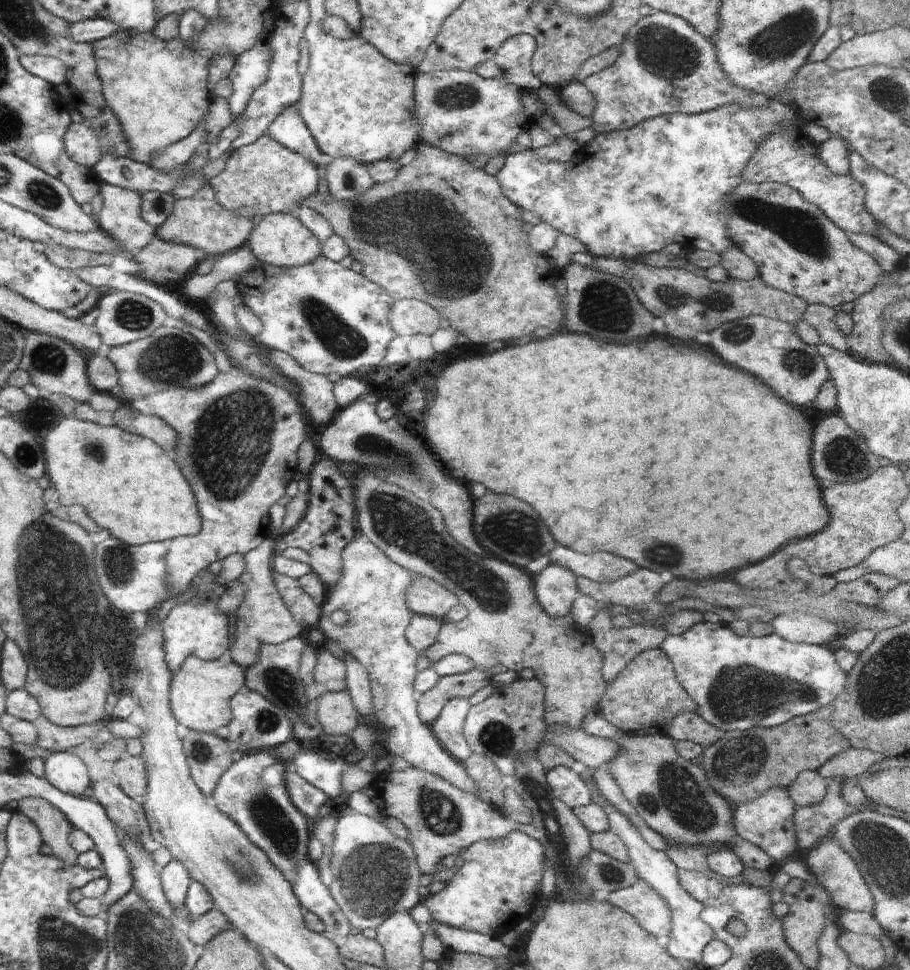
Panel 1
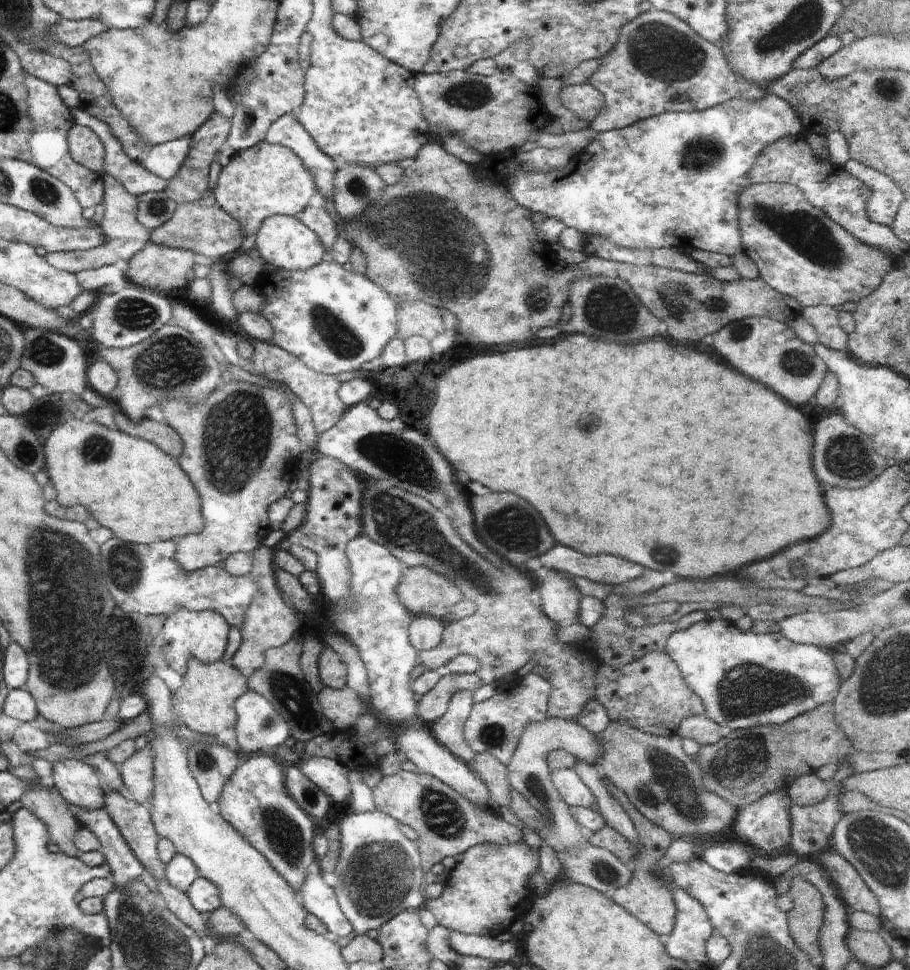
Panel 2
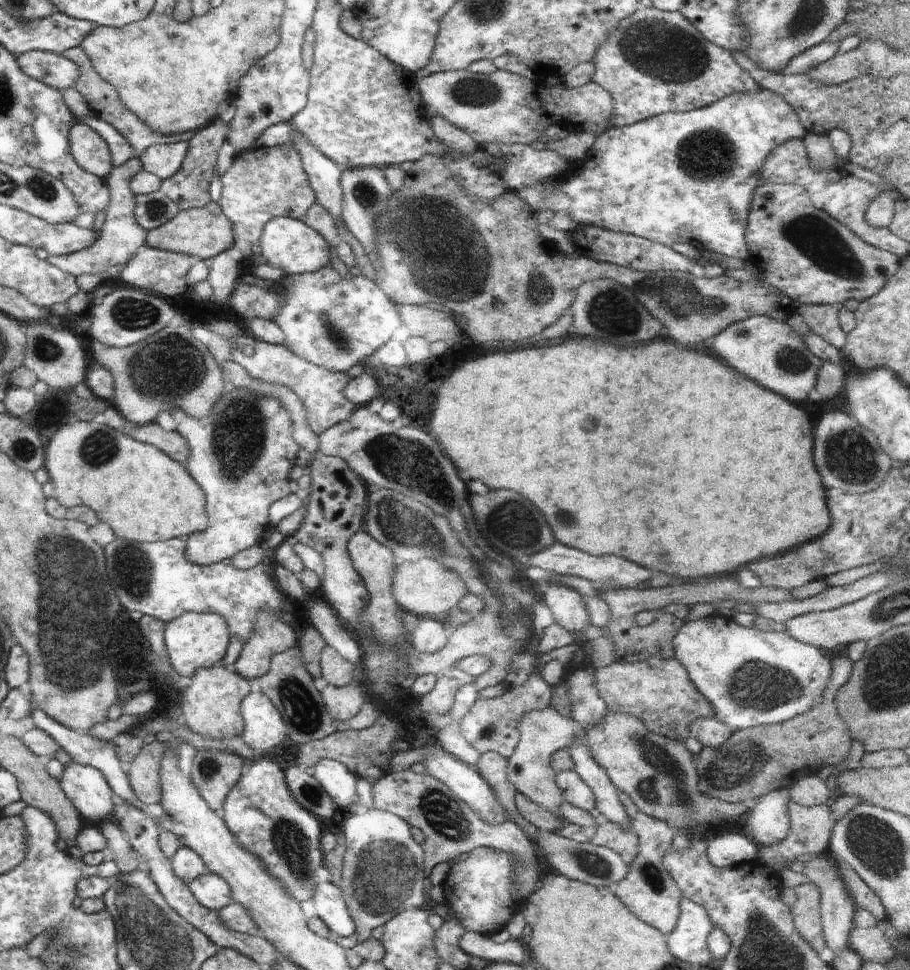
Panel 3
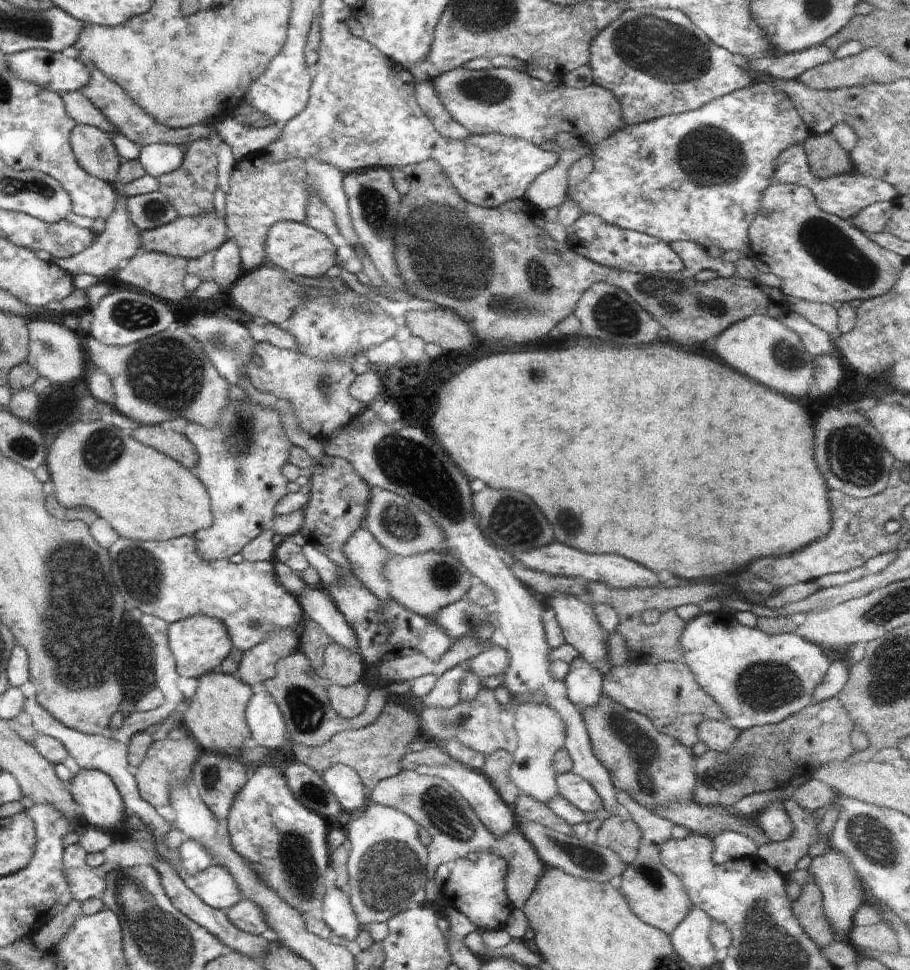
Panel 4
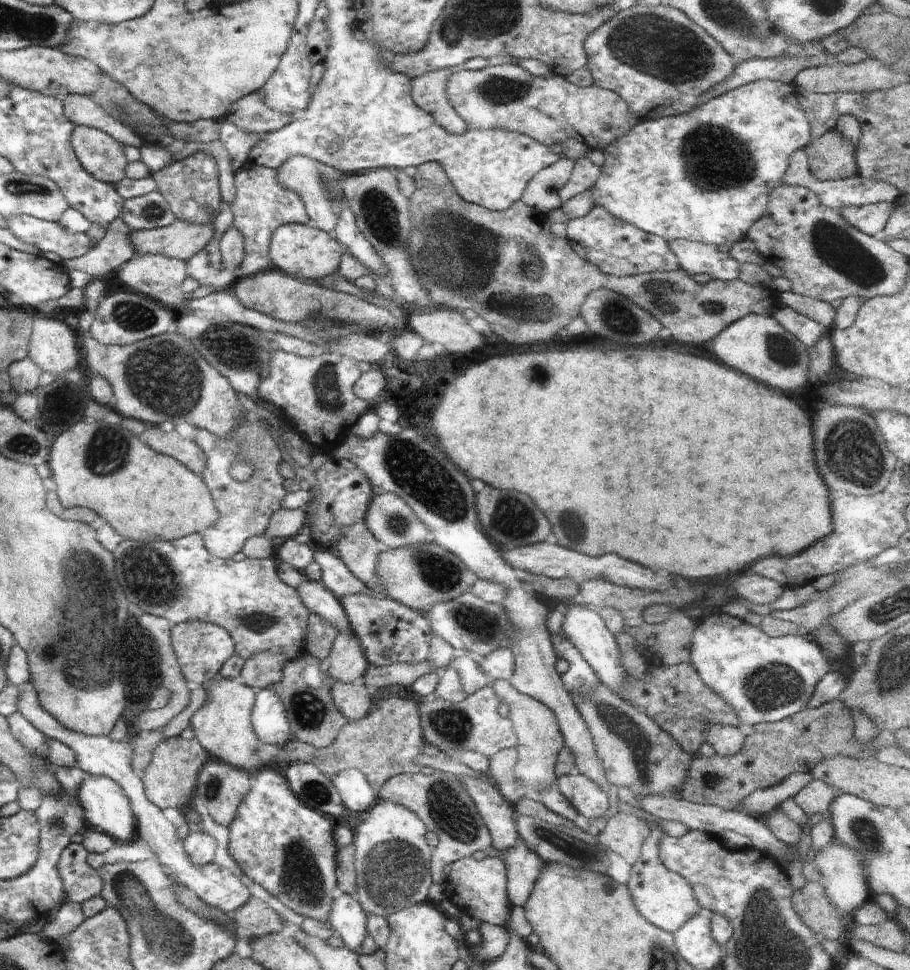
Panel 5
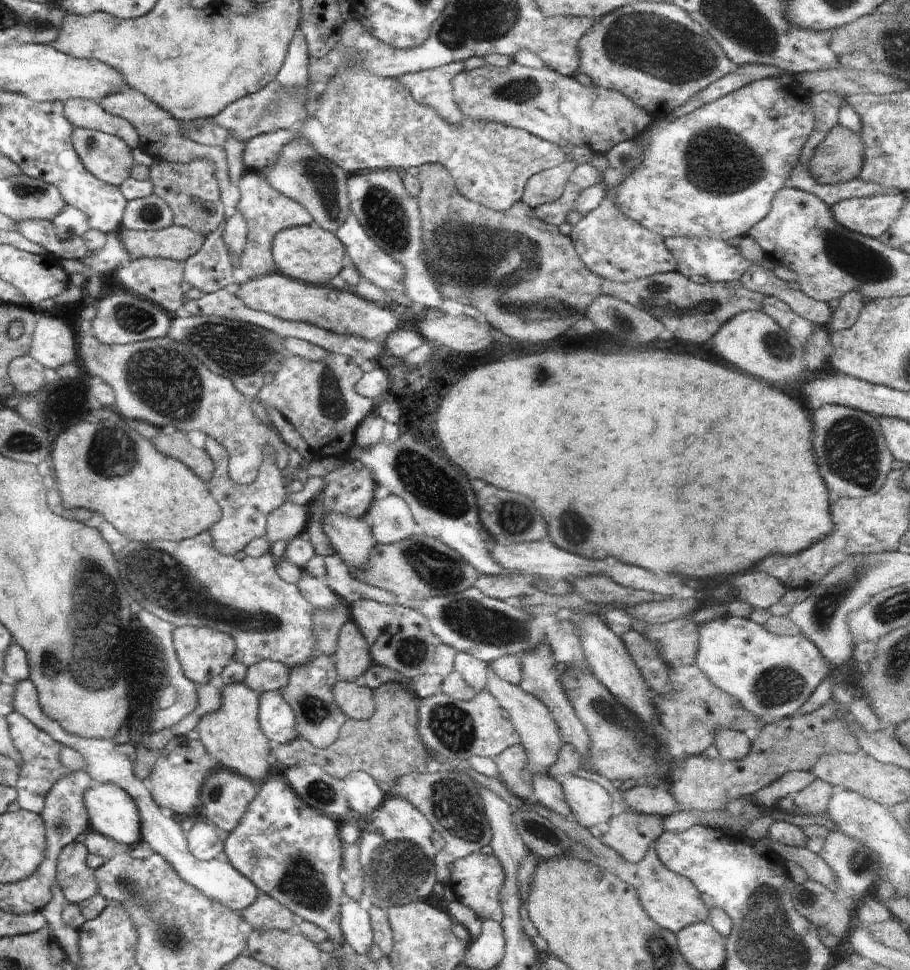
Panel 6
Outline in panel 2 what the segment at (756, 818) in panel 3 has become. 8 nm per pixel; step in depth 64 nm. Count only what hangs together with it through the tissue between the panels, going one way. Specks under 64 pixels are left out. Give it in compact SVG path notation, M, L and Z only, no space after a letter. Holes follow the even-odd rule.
M786 789L769 792L756 802L739 809L735 818L735 831L738 832L743 842L769 858L783 854L790 842L792 830L790 808L792 805L793 802Z

